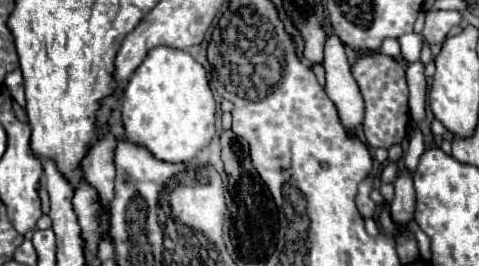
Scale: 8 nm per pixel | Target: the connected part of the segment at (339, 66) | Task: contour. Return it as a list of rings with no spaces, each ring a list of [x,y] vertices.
[[[330,35],[324,47],[326,69],[326,95],[338,109],[340,123],[348,133],[356,135],[364,119],[364,101],[350,73],[350,65],[344,53],[344,45],[336,35]]]

